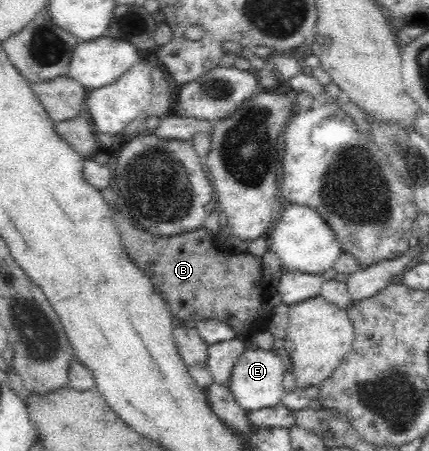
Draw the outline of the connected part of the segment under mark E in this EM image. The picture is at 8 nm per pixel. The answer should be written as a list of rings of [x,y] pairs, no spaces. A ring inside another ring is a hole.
[[[248,348],[234,364],[227,386],[243,410],[252,412],[263,407],[274,407],[282,403],[286,396],[282,379],[287,368],[287,358],[284,352]]]

